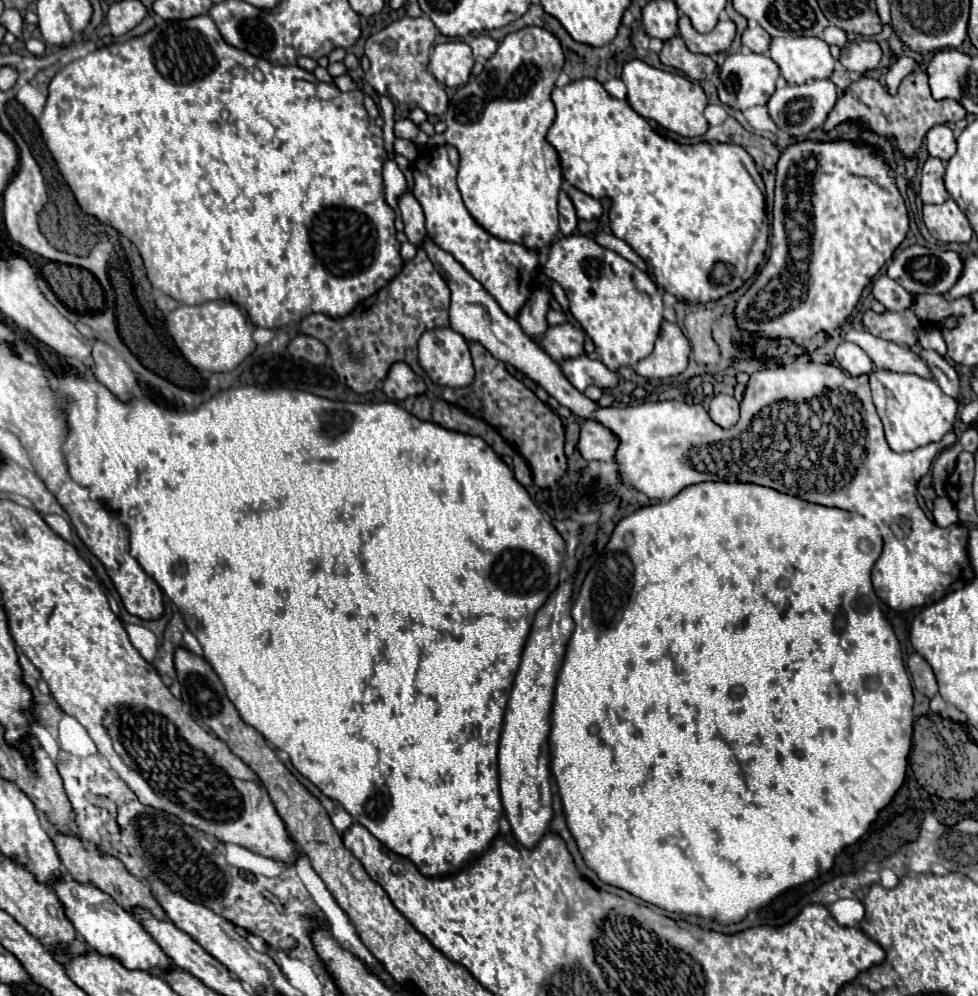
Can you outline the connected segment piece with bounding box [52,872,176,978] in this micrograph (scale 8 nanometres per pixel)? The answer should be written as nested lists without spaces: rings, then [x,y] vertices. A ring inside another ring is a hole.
[[[64,872],[62,880],[56,880],[52,888],[64,904],[74,928],[92,950],[118,960],[128,970],[144,970],[158,978],[176,968],[172,958],[156,944],[156,940],[144,930],[144,926],[132,914],[124,912],[110,896],[104,896],[104,892],[92,888],[92,884],[76,884],[76,880],[72,880]]]

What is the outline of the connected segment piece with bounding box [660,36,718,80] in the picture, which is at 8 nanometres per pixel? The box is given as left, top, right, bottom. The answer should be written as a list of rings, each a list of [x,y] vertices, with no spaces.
[[[674,36],[664,42],[664,48],[660,52],[660,60],[666,66],[682,70],[692,80],[704,80],[718,68],[710,56],[690,52],[680,36]]]

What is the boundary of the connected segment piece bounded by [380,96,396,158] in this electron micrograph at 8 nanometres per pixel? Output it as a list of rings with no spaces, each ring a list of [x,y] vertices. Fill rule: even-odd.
[[[382,96],[380,98],[380,110],[382,110],[382,118],[384,118],[384,146],[386,146],[388,156],[392,158],[392,150],[394,150],[392,142],[396,138],[394,136],[394,104],[386,96]]]

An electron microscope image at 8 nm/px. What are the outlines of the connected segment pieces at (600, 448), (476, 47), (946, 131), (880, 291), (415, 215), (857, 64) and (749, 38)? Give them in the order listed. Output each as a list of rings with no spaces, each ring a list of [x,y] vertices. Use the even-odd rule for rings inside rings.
[[[594,420],[582,422],[578,450],[586,460],[600,460],[616,464],[616,450],[618,450],[618,436]]]
[[[476,36],[470,42],[470,48],[472,48],[472,52],[474,52],[476,58],[488,58],[488,56],[492,56],[492,52],[496,52],[498,42],[492,40],[490,36]]]
[[[944,124],[934,126],[926,134],[926,146],[928,146],[930,156],[936,156],[942,162],[948,162],[956,154],[956,138],[954,138],[954,132],[948,126],[944,126]]]
[[[886,274],[876,278],[876,282],[872,286],[872,294],[874,294],[874,298],[878,302],[884,304],[886,310],[900,312],[900,310],[904,310],[904,308],[908,308],[912,304],[912,294],[906,292],[896,280],[888,278]]]
[[[406,190],[400,198],[398,198],[398,210],[400,216],[404,220],[404,232],[408,236],[408,240],[414,246],[420,246],[420,240],[426,236],[426,228],[424,228],[424,212],[420,202],[414,198],[414,194],[410,190]]]
[[[856,40],[856,42],[850,42],[850,44],[842,50],[840,64],[842,64],[846,70],[864,74],[864,72],[876,68],[878,62],[880,62],[880,58],[882,58],[882,48],[880,48],[876,42]]]
[[[750,24],[746,28],[746,32],[742,34],[742,44],[752,50],[752,52],[758,52],[758,54],[766,54],[768,48],[770,48],[770,34],[758,26],[758,24]]]

